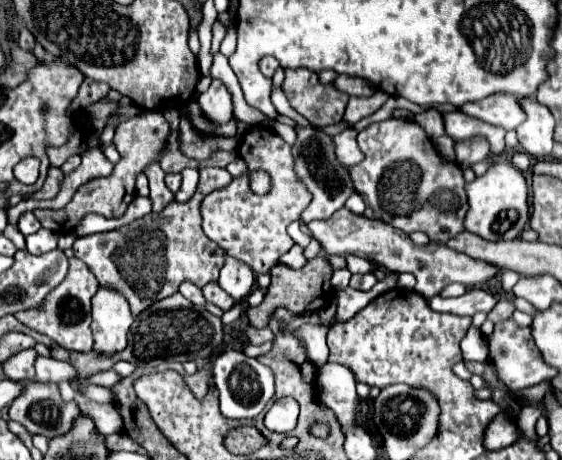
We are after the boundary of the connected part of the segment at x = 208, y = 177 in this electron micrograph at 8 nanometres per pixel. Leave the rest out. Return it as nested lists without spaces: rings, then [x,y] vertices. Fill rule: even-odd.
[[[200,169],[198,187],[188,201],[172,201],[160,213],[144,215],[142,219],[114,231],[78,237],[72,245],[74,257],[88,265],[88,269],[100,281],[100,287],[114,287],[116,291],[122,291],[134,315],[140,315],[156,301],[174,295],[182,281],[192,281],[198,287],[218,281],[226,253],[216,243],[206,239],[202,231],[200,203],[210,191],[222,189],[230,181],[232,175],[226,169]]]

